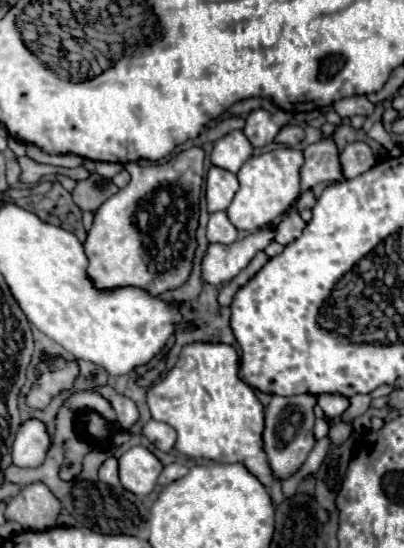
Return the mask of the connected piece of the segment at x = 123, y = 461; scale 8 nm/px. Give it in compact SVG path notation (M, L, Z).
M132 447L120 459L120 483L126 491L134 491L134 495L148 495L164 465L150 453L146 447Z

